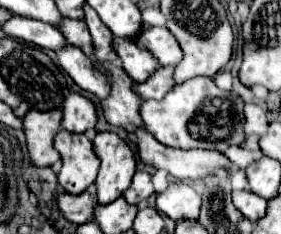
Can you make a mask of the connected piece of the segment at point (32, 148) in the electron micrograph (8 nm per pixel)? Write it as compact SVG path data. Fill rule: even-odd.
M29 110L23 118L23 132L27 138L29 160L35 166L51 166L59 160L59 152L53 148L53 136L61 128L61 110L37 112Z

